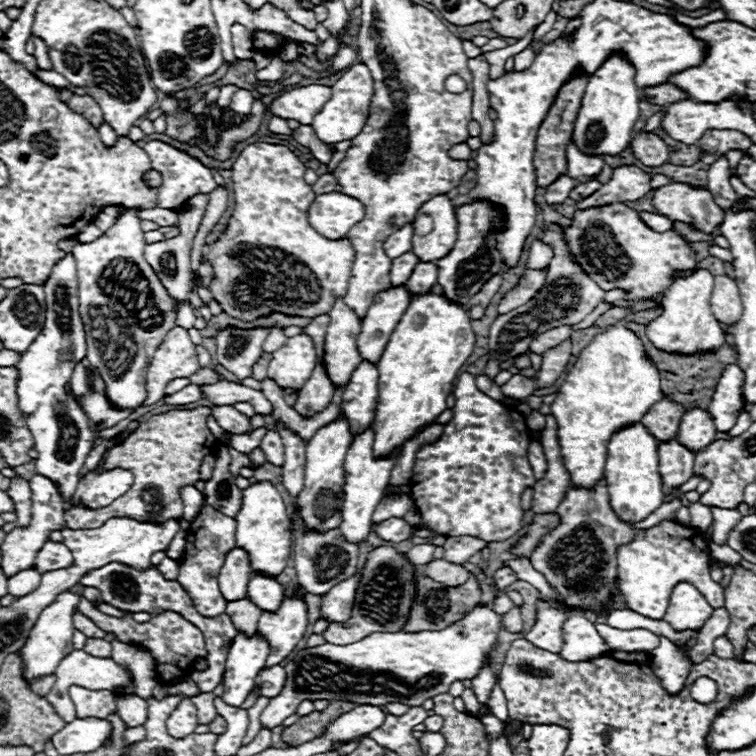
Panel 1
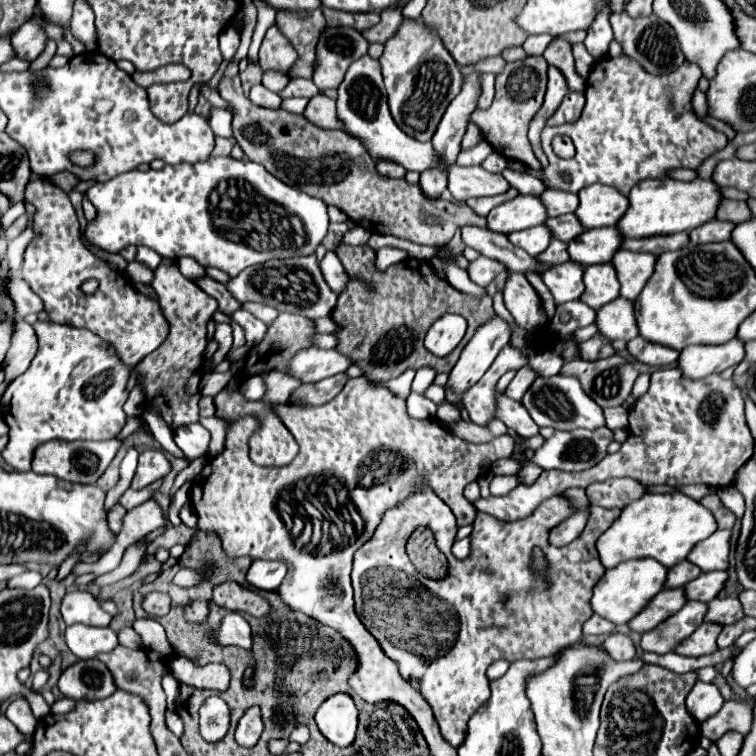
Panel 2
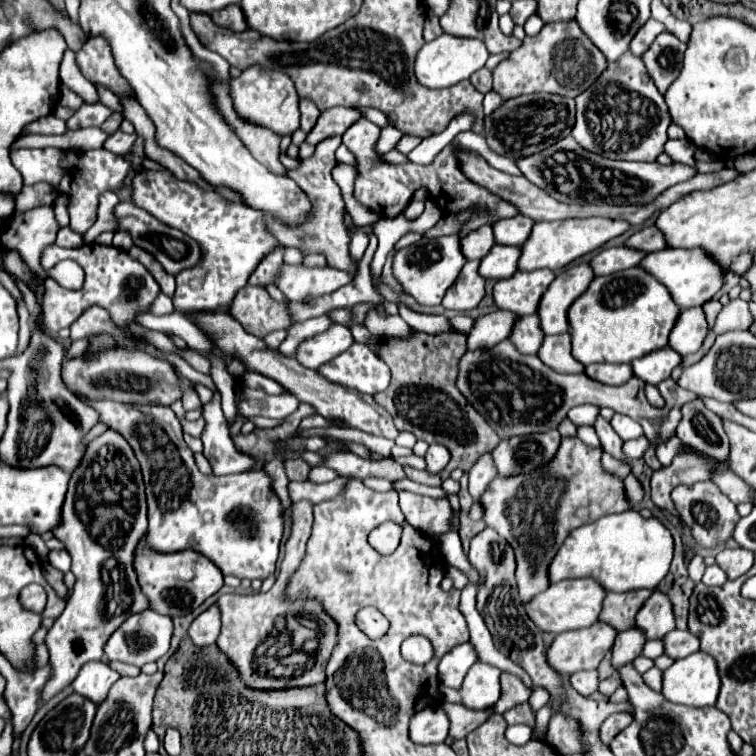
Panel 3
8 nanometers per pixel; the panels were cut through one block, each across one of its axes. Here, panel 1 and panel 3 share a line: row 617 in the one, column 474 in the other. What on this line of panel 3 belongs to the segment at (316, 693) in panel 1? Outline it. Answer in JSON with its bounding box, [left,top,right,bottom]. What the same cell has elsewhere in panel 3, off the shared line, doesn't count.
[468,454,496,500]

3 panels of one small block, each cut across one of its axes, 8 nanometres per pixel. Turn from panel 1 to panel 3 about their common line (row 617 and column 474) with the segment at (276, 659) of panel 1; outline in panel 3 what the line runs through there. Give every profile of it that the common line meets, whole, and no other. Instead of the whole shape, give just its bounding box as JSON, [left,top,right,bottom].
[442,260,484,312]

